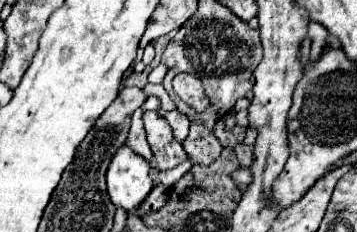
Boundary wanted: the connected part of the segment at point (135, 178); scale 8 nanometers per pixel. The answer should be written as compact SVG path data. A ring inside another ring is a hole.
M122 145L112 157L106 173L112 203L126 211L134 211L154 187L150 169L152 167L144 157Z

